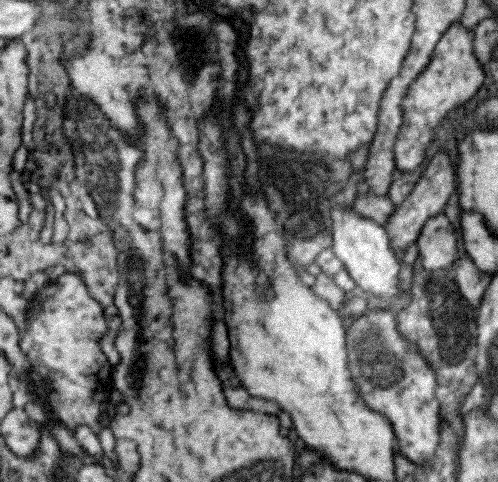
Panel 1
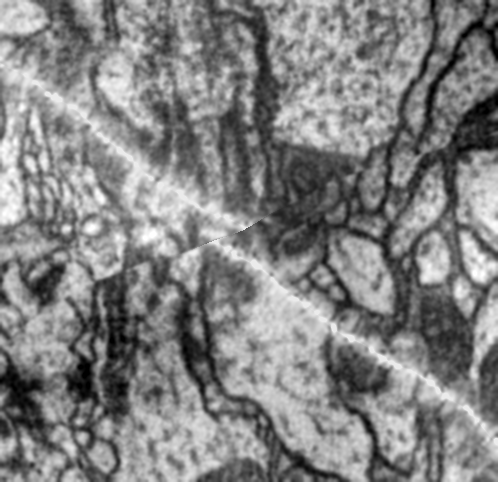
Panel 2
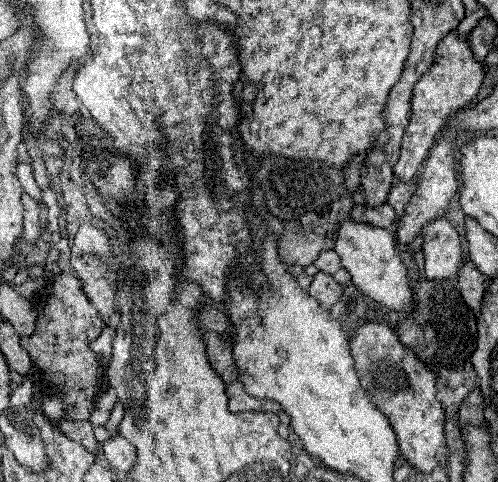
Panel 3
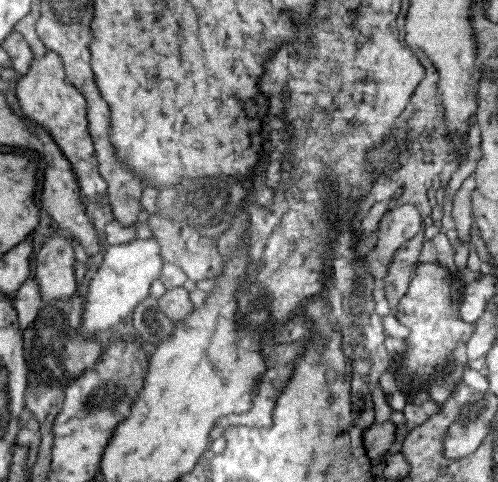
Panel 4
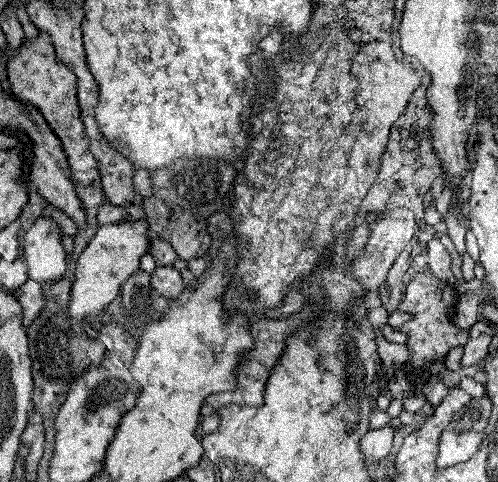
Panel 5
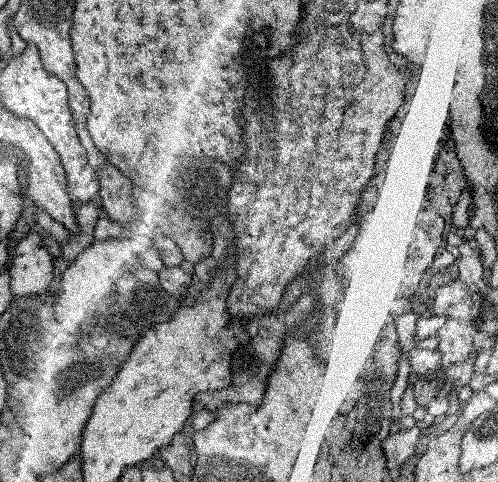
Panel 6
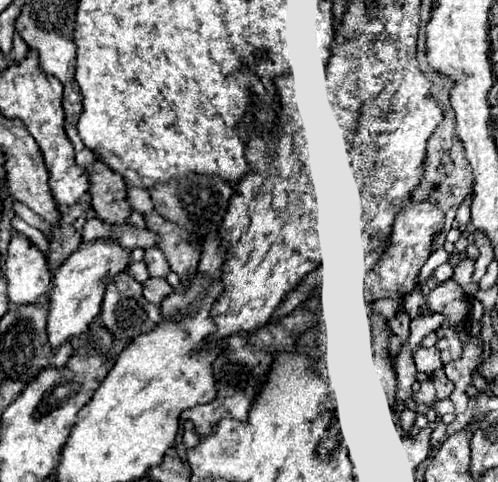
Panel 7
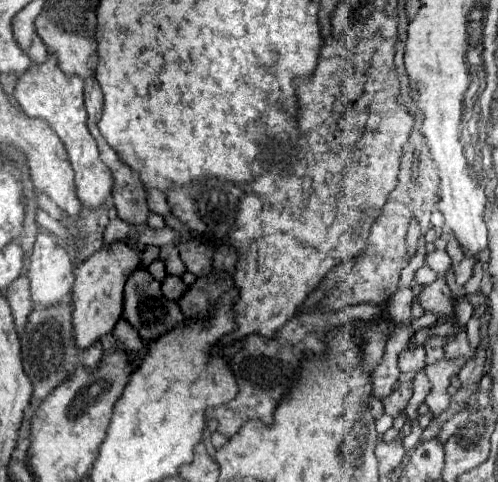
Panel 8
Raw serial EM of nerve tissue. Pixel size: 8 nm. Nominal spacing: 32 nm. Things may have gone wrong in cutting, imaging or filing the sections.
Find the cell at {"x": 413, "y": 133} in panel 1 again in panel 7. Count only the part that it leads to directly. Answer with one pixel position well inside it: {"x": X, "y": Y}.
{"x": 24, "y": 91}

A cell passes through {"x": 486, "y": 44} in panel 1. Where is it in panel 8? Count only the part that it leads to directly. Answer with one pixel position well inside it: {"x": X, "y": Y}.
{"x": 23, "y": 27}

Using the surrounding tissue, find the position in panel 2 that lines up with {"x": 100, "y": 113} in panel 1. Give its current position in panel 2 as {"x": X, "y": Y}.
{"x": 121, "y": 112}

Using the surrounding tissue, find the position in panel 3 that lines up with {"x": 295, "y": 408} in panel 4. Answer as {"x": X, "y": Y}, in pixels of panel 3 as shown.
{"x": 204, "y": 393}

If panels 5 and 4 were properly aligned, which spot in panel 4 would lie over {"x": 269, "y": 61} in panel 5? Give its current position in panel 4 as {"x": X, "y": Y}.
{"x": 278, "y": 84}

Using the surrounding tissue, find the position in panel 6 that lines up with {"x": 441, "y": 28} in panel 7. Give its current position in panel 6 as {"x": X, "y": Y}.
{"x": 408, "y": 19}

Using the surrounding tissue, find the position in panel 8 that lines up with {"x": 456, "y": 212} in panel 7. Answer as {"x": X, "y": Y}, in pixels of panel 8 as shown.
{"x": 430, "y": 215}

